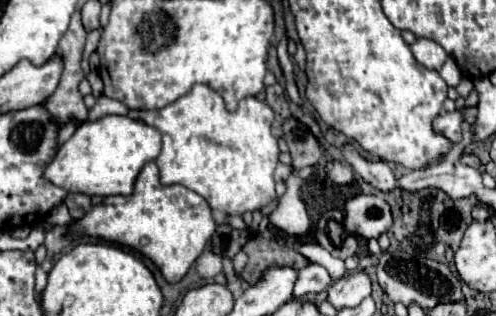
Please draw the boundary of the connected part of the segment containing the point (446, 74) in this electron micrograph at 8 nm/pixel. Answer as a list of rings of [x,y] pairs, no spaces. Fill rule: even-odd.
[[[449,56],[447,58],[447,62],[443,64],[443,68],[439,70],[439,74],[441,74],[441,78],[447,82],[447,86],[457,86],[459,84],[459,80],[461,80],[461,70],[459,70],[459,66],[457,66],[457,62]]]

